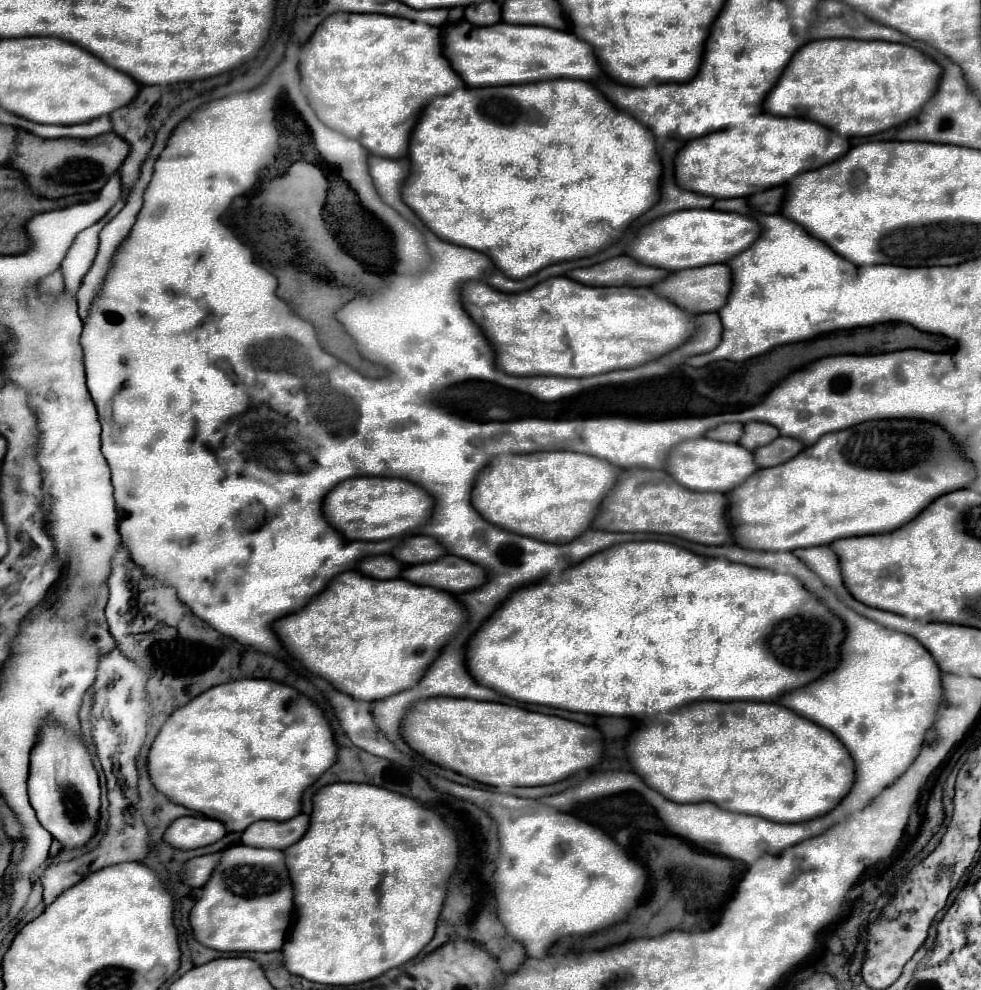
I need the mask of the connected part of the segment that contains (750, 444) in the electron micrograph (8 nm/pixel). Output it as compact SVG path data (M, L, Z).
M752 421L752 423L746 423L744 425L744 433L742 433L742 439L738 441L742 447L754 451L762 445L768 445L772 443L776 437L780 437L778 429L772 427L770 423L760 423L760 421Z

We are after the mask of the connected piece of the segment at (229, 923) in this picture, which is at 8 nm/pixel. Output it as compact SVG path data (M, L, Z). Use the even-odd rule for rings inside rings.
M230 845L222 851L218 867L202 887L190 911L190 925L196 941L216 951L278 951L284 945L292 907L292 881L284 853Z

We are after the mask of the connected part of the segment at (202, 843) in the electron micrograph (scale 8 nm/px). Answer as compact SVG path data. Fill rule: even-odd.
M182 817L170 823L164 833L164 841L176 849L198 849L220 841L226 829L220 821L208 817Z

